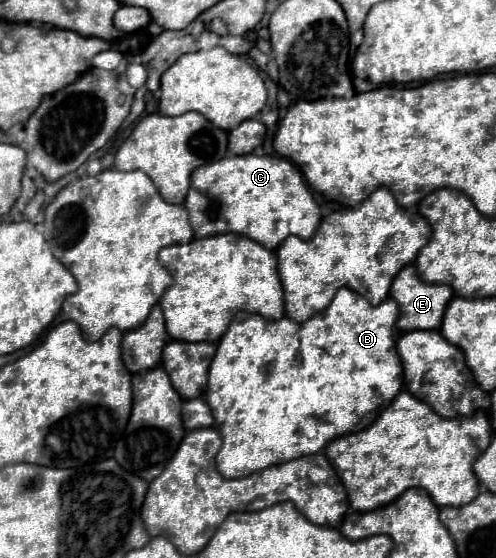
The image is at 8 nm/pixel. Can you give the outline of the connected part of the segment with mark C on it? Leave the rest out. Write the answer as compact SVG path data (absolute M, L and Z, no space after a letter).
M231 155L195 169L185 207L197 237L237 233L271 251L275 251L289 235L311 239L321 225L321 209L299 167L289 159L271 155Z

